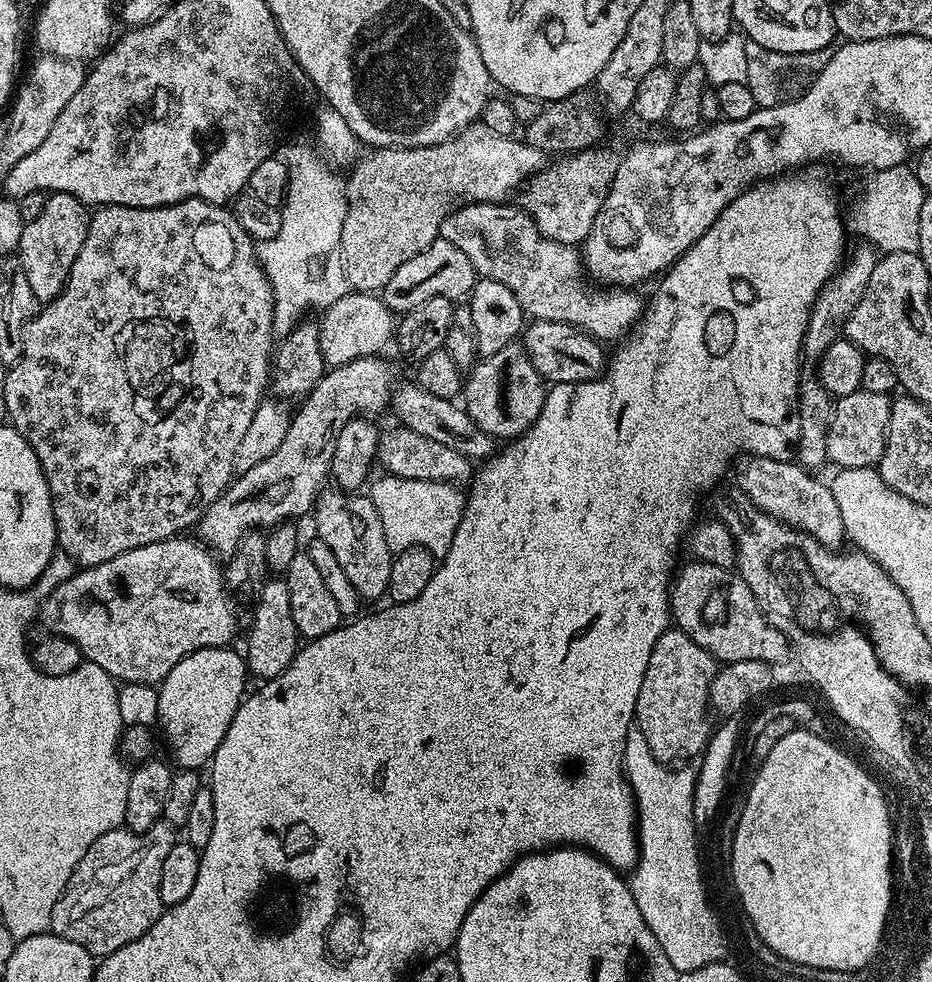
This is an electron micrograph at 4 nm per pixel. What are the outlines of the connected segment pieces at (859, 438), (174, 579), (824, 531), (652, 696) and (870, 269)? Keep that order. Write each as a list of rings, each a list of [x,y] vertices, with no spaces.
[[[863,390],[854,394],[846,394],[835,401],[832,410],[832,421],[828,427],[828,458],[837,469],[870,468],[879,465],[884,447],[888,442],[888,427],[892,414],[892,403],[888,396],[870,394]]]
[[[173,538],[150,542],[146,546],[138,546],[134,550],[126,550],[114,558],[110,558],[101,564],[95,564],[92,568],[81,567],[69,580],[63,580],[52,592],[43,598],[44,605],[40,608],[40,616],[44,619],[47,631],[53,636],[61,636],[70,642],[74,642],[80,648],[81,657],[90,663],[96,663],[106,674],[112,676],[116,682],[124,684],[159,685],[160,681],[182,662],[191,652],[197,652],[203,648],[223,648],[231,645],[232,635],[236,632],[236,616],[228,605],[230,593],[224,583],[224,574],[221,565],[216,565],[217,557],[199,539],[184,540],[188,538]]]
[[[748,456],[740,468],[740,488],[756,508],[775,520],[783,520],[792,528],[813,536],[828,548],[839,549],[845,543],[842,510],[834,502],[834,494],[827,483],[815,480],[813,473],[792,460],[775,460],[765,456]]]
[[[669,627],[667,632],[654,642],[650,650],[650,662],[646,666],[646,674],[642,678],[642,690],[638,690],[638,702],[636,703],[635,727],[650,742],[650,750],[654,758],[658,758],[660,764],[669,766],[677,762],[688,762],[691,756],[699,757],[708,744],[712,735],[713,725],[708,725],[710,717],[710,705],[708,695],[718,671],[718,661],[711,656],[698,642],[694,642],[679,628]]]
[[[860,242],[856,249],[851,249],[850,255],[843,261],[842,271],[828,283],[820,292],[819,299],[812,306],[812,315],[808,317],[808,329],[804,331],[804,347],[802,356],[805,361],[819,361],[825,350],[835,340],[841,339],[842,329],[848,316],[860,305],[862,298],[868,292],[870,274],[874,274],[874,266],[878,259],[878,252],[871,243]]]

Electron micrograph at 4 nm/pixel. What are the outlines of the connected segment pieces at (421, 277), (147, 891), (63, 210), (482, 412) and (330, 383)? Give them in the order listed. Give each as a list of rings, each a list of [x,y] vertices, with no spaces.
[[[438,238],[426,250],[422,250],[422,254],[414,254],[410,262],[402,262],[402,266],[394,270],[390,282],[386,282],[382,289],[382,299],[384,305],[391,308],[393,313],[403,314],[414,306],[422,306],[426,298],[441,296],[453,302],[463,301],[471,293],[477,279],[470,258],[466,258],[466,254],[458,250],[458,246]]]
[[[158,822],[145,832],[129,832],[127,827],[102,834],[78,862],[58,906],[54,906],[50,931],[78,942],[93,958],[103,958],[142,938],[156,924],[165,904],[158,894],[158,878],[166,854],[178,843],[178,832],[167,822]]]
[[[53,192],[47,197],[45,209],[25,223],[18,249],[18,268],[26,282],[30,282],[30,290],[34,290],[37,301],[50,301],[64,291],[72,269],[64,268],[64,264],[78,258],[78,250],[82,250],[82,242],[86,242],[89,219],[89,209],[81,200],[65,192]]]
[[[516,342],[507,344],[498,354],[483,357],[462,384],[462,406],[479,428],[500,442],[521,436],[532,425],[542,410],[545,395],[546,381]]]
[[[380,354],[367,356],[325,371],[314,390],[303,397],[300,413],[293,415],[282,446],[278,446],[270,458],[258,462],[258,466],[239,473],[224,489],[223,496],[205,508],[198,536],[213,553],[227,558],[240,547],[249,532],[271,530],[278,524],[295,521],[295,516],[313,511],[316,497],[324,486],[324,476],[326,480],[332,467],[332,442],[338,430],[358,414],[376,414],[372,412],[383,408],[385,411],[391,405],[396,372],[384,358]]]

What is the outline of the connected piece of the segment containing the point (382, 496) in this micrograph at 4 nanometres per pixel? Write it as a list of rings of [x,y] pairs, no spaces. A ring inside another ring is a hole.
[[[380,474],[374,480],[371,481],[370,498],[374,502],[374,510],[378,510],[378,518],[382,518],[382,530],[393,553],[407,548],[424,548],[437,558],[444,557],[452,545],[454,530],[458,530],[458,522],[464,516],[465,493],[459,492],[455,483],[446,480],[415,480],[391,474]]]

